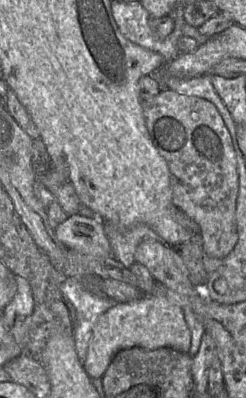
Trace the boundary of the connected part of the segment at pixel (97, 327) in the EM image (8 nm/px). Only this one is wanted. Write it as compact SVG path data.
M135 263L129 270L137 281L137 287L144 294L131 302L116 302L94 322L87 356L82 363L91 380L101 378L115 354L122 349L168 347L189 354L191 333L183 310L160 293L151 293L156 281L144 265Z

